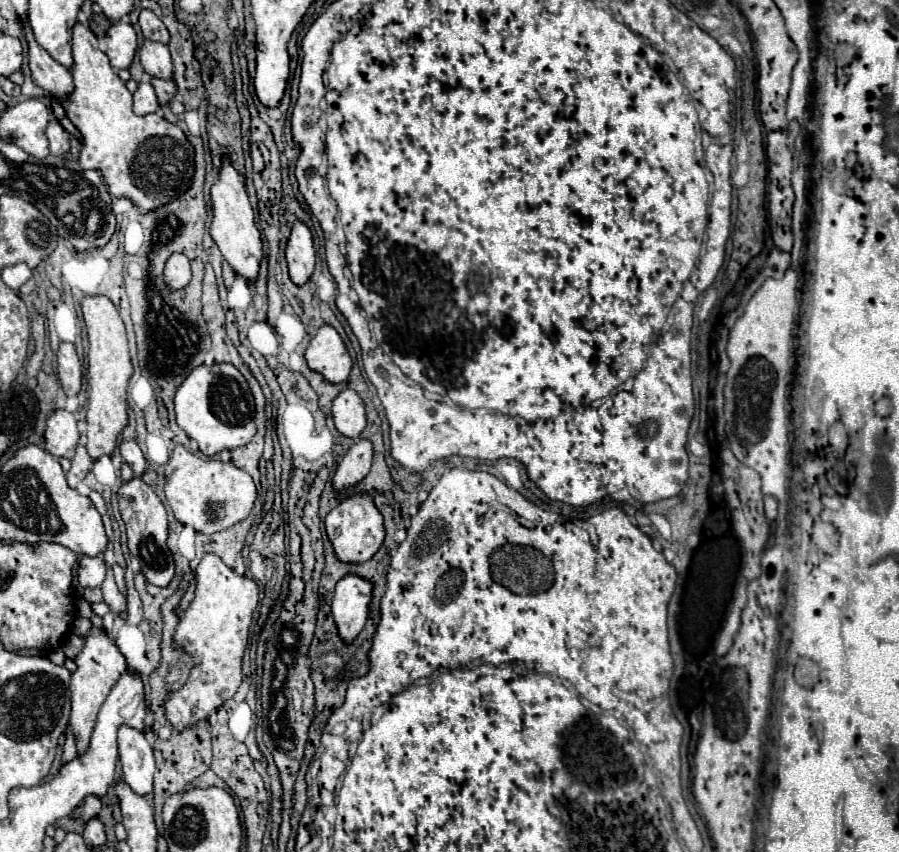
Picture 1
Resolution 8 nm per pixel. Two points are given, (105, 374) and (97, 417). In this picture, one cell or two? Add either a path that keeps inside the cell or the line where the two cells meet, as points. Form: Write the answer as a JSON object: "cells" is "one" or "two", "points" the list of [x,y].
{"cells":"one","points":[[102,396]]}

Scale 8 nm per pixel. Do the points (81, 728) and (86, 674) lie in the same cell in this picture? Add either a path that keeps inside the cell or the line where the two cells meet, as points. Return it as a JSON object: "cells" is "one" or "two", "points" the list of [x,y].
{"cells":"one","points":[[89,701]]}

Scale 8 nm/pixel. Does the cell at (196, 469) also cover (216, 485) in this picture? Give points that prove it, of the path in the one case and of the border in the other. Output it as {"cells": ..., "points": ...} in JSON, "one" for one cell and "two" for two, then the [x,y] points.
{"cells":"one","points":[[215,486]]}

